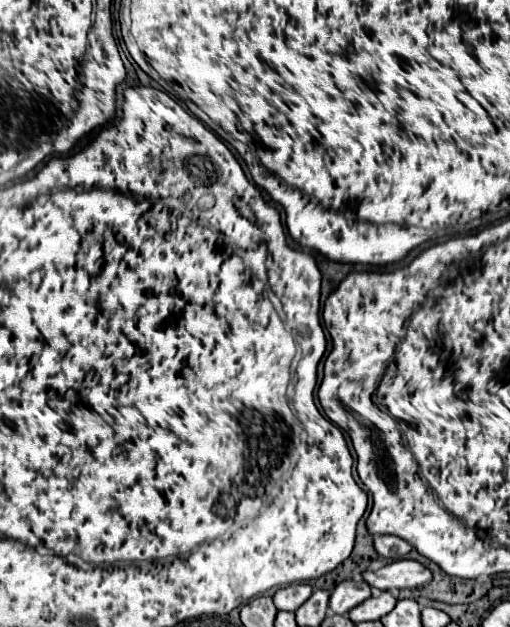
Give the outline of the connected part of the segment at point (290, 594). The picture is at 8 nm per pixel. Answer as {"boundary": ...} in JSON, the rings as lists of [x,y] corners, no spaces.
{"boundary":[[[293,583],[293,585],[281,587],[273,595],[273,603],[279,611],[295,611],[311,597],[311,593],[313,593],[313,589],[307,583]]]}

